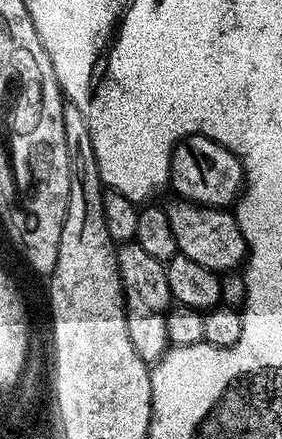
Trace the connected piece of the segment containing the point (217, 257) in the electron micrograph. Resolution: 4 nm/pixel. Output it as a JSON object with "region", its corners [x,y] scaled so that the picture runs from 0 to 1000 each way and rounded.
{"region":[[[621,456],[592,462],[603,492],[603,519],[617,526],[624,567],[642,579],[674,583],[716,610],[791,620],[830,615],[869,604],[879,585],[879,558],[858,538],[833,485],[819,476],[777,469],[706,469],[695,460]]]}

